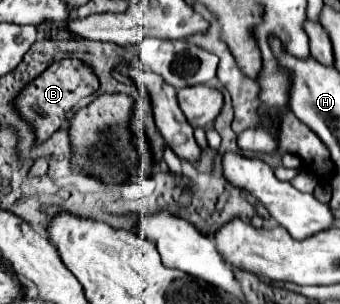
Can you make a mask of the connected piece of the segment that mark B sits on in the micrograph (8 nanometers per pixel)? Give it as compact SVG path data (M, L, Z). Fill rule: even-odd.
M63 59L53 63L43 75L39 75L35 81L31 81L31 85L25 87L25 93L21 93L17 97L17 111L33 123L35 133L39 143L45 141L47 137L51 137L57 129L61 129L67 113L87 101L89 97L93 97L99 89L99 79L95 77L95 73L91 71L91 67L87 67L85 63L81 63L79 59Z

